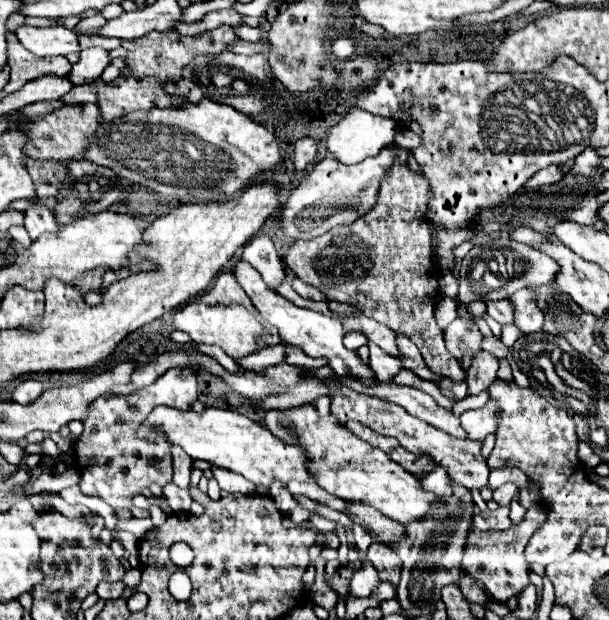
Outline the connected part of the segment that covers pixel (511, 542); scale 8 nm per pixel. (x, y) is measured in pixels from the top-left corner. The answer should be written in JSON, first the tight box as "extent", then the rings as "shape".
{"extent":[463,506,545,602],"shape":[[[535,506],[531,510],[527,510],[523,522],[519,526],[511,526],[509,530],[503,532],[481,532],[477,528],[473,528],[467,536],[467,546],[465,548],[465,556],[463,556],[463,570],[471,572],[471,576],[481,582],[487,592],[499,600],[505,602],[511,596],[517,596],[521,590],[527,588],[529,584],[529,566],[525,562],[523,550],[529,542],[529,538],[533,536],[533,532],[545,522],[545,508],[543,506]]]}

